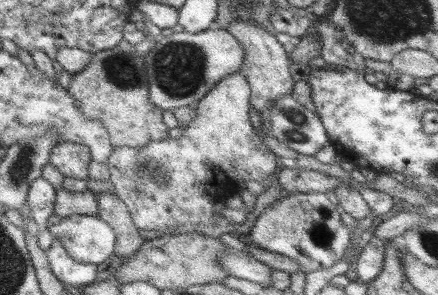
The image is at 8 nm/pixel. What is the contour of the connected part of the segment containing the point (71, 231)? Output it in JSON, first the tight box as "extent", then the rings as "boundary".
{"extent":[48,216,115,266],"boundary":[[[97,216],[64,217],[57,224],[49,224],[48,229],[74,261],[98,266],[114,254],[115,232]]]}

